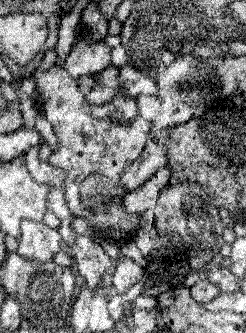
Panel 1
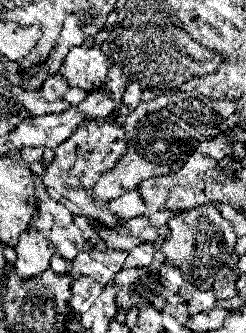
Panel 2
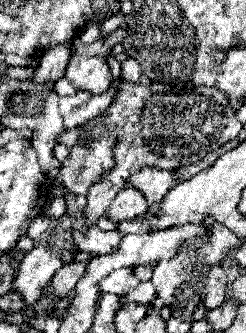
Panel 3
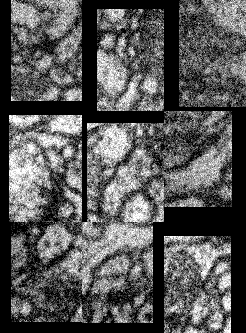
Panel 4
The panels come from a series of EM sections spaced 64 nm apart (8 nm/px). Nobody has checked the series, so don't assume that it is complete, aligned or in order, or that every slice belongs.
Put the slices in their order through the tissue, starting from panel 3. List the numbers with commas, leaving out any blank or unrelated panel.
3, 4, 2, 1

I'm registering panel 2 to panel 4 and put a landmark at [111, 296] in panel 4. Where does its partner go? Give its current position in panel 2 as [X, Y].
[133, 293]

